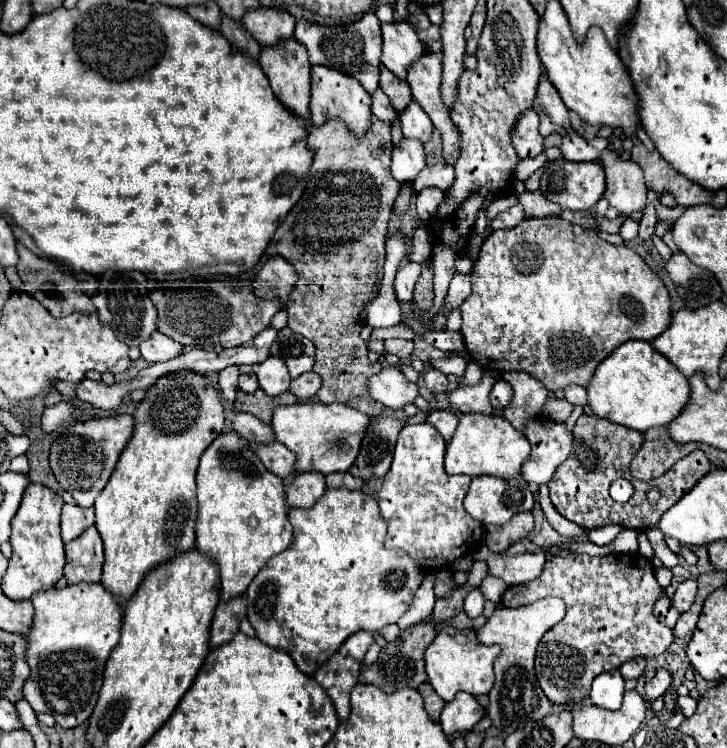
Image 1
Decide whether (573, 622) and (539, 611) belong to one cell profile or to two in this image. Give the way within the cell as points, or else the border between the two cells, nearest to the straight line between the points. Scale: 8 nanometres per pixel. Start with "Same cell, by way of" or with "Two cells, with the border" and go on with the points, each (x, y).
Two cells, with the border (512, 608), (526, 606), (549, 596), (559, 597), (563, 600), (566, 604), (565, 618), (556, 626), (553, 626), (540, 641)

